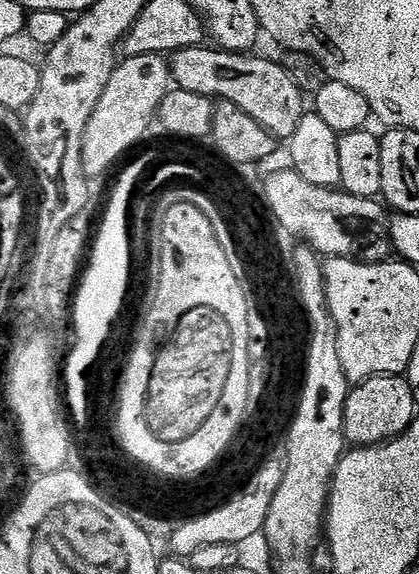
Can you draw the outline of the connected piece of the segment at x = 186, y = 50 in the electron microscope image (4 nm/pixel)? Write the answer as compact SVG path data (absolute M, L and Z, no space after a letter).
M206 45L185 46L182 50L174 51L169 62L174 85L185 92L197 92L212 100L231 102L249 116L253 116L253 120L257 120L257 124L265 127L276 140L290 139L297 124L303 119L305 95L297 88L297 84L293 84L293 76L289 76L286 68L278 61L270 62L267 58L254 58L256 55L251 52L232 52Z

